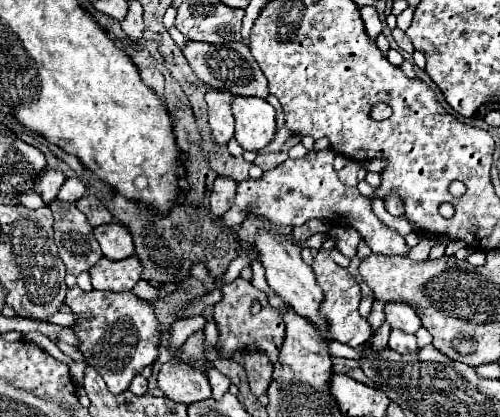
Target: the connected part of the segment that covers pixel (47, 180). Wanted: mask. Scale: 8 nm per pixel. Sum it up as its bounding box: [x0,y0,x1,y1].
[35,170,65,204]

